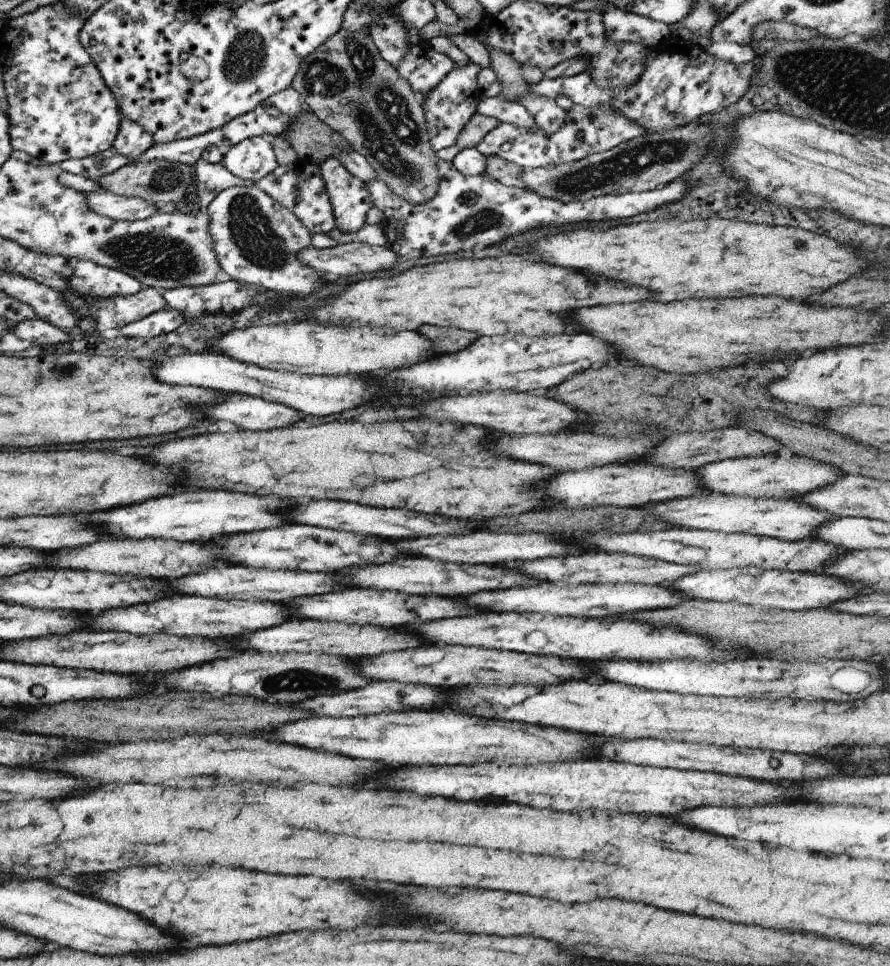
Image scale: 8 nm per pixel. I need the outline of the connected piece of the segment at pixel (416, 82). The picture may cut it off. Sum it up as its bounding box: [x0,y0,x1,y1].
[396,42,455,98]

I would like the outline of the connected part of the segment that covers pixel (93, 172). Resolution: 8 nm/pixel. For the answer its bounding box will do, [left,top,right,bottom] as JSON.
[56,147,132,182]

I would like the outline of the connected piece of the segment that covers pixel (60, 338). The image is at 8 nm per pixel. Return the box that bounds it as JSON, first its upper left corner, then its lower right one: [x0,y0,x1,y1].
[13,318,73,350]

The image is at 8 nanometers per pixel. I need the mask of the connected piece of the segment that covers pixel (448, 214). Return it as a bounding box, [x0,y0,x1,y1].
[365,159,688,258]

